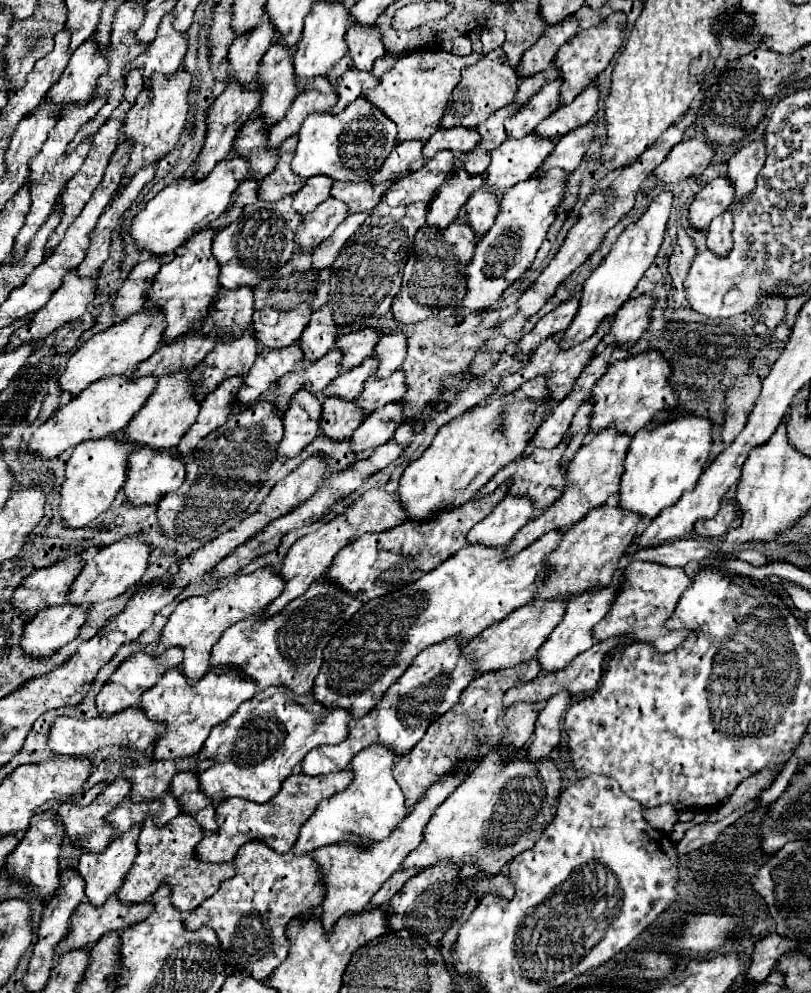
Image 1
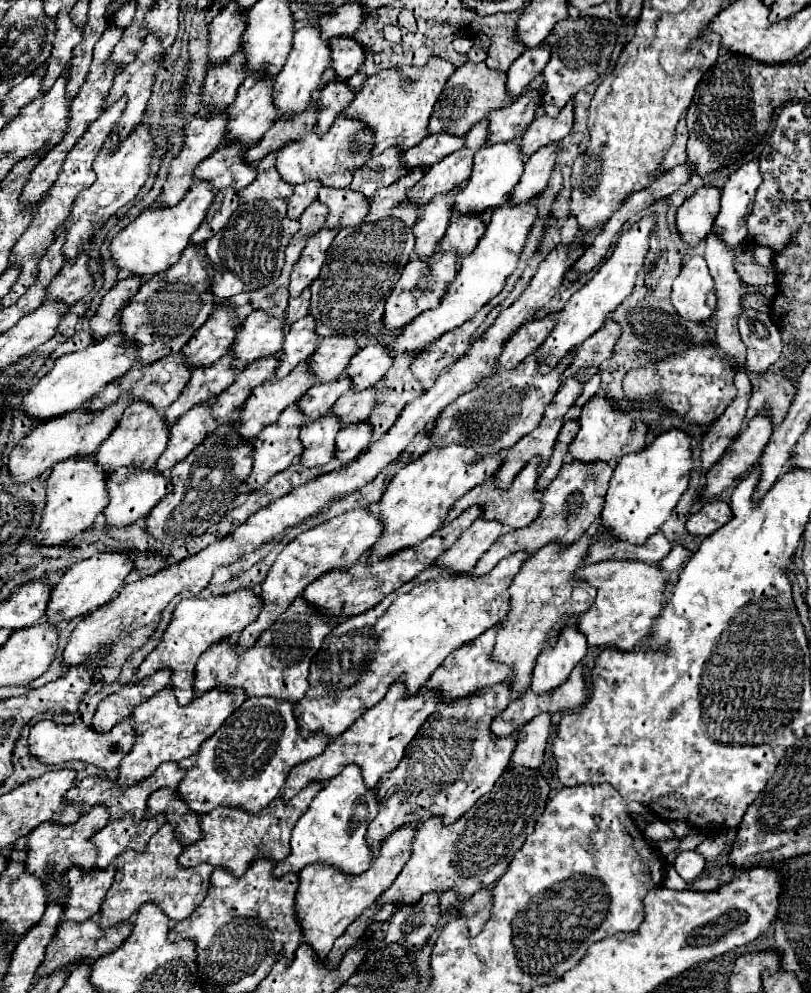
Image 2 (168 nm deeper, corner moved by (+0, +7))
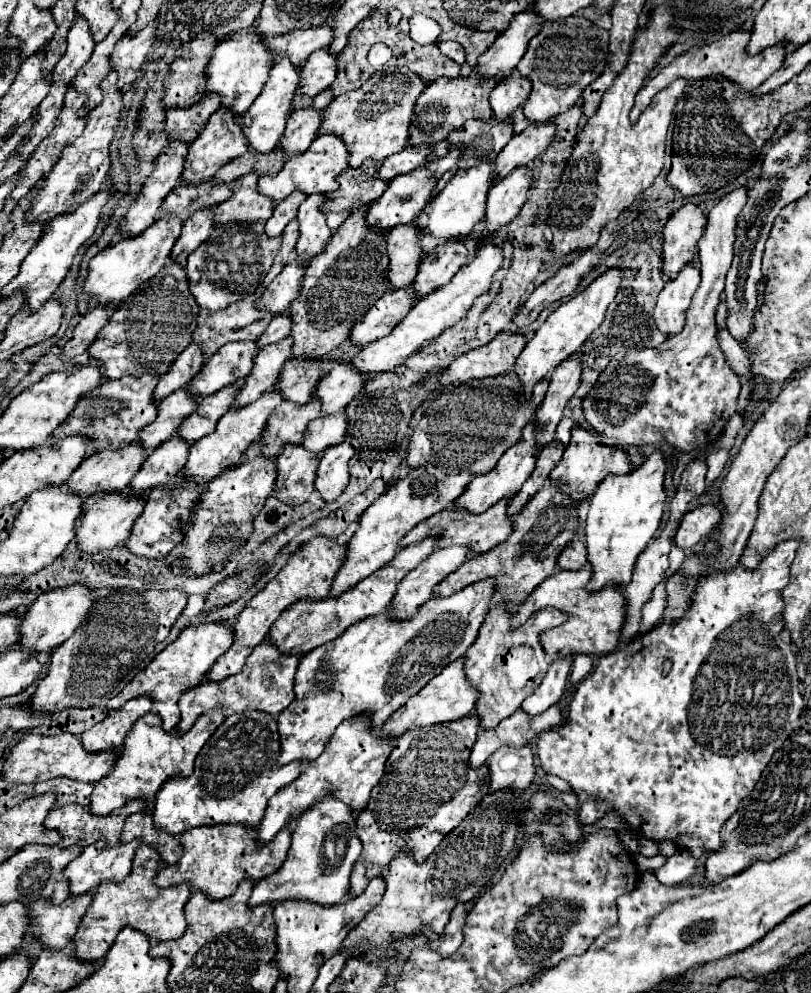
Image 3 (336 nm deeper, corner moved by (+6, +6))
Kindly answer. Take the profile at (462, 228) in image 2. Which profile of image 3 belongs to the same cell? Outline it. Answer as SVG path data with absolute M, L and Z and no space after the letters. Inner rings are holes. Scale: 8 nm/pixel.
M448 240L432 256L432 260L422 260L418 274L414 278L416 296L430 294L438 286L450 282L450 278L468 262L468 250L462 240Z

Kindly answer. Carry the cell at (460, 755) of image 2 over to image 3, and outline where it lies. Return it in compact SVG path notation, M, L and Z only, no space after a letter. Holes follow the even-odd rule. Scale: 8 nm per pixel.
M466 716L458 722L426 726L414 732L406 732L400 740L394 742L394 748L386 762L386 772L380 778L378 786L372 790L366 810L362 810L360 816L356 818L356 834L362 842L362 854L350 874L352 898L356 894L362 894L362 890L368 886L372 878L382 876L384 868L388 868L390 860L396 854L408 852L410 858L414 858L414 862L424 862L434 852L434 848L446 838L446 834L450 834L488 792L488 786L484 784L486 766L472 770L468 764L468 756L476 740L478 726L480 726L478 716Z

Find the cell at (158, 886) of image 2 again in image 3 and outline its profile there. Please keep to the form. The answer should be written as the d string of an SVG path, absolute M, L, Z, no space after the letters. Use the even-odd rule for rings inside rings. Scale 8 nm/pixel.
M140 846L136 850L136 856L132 860L132 872L124 878L120 884L104 882L98 886L94 892L92 904L88 906L78 932L74 934L74 948L72 956L80 962L96 962L102 960L108 950L112 948L118 932L126 926L146 934L152 942L164 942L164 940L176 940L184 934L186 930L186 920L184 920L184 904L190 898L190 886L180 884L168 890L160 890L152 884L152 878L156 876L158 870L158 854L150 846Z

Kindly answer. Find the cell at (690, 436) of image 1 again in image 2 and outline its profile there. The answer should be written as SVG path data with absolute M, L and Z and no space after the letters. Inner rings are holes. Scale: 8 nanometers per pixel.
M682 429L660 433L640 453L624 455L610 479L606 505L602 509L602 525L618 539L644 543L670 517L682 493L688 489L692 471L692 435Z

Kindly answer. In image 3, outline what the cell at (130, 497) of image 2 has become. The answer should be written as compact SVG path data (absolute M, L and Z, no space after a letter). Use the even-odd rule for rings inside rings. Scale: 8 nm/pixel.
M102 492L84 498L82 514L76 522L76 544L80 552L86 554L98 554L104 550L112 550L114 546L124 544L124 540L130 536L134 520L144 510L144 498L120 494L120 492Z

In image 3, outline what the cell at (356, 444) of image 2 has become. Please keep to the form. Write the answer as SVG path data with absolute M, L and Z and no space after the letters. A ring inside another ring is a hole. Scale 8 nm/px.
M342 442L338 446L328 448L320 458L314 486L324 502L334 502L348 486L348 460L352 456L354 448L348 442Z

